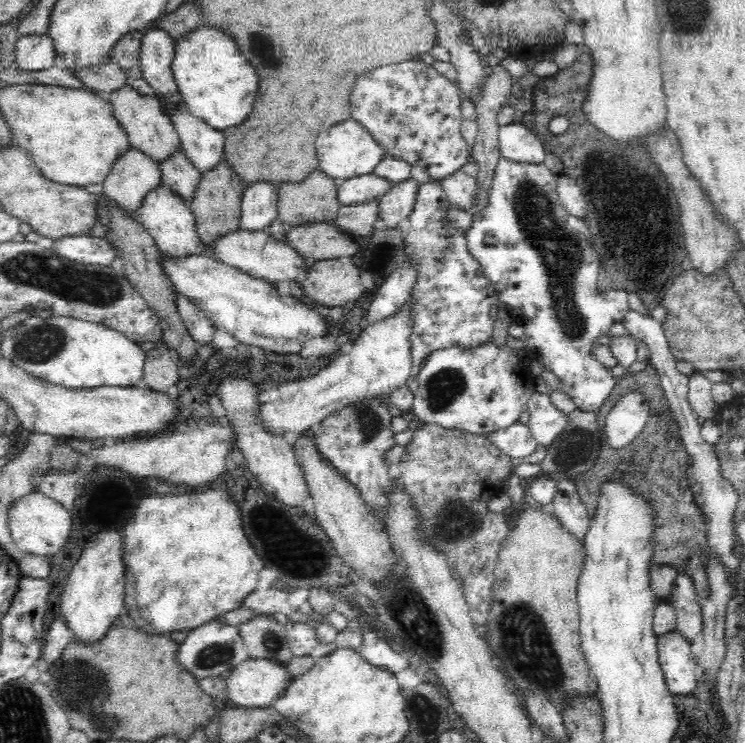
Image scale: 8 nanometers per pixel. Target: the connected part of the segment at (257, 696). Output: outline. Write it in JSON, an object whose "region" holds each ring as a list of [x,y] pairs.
{"region":[[[248,658],[225,675],[227,698],[232,706],[246,710],[269,708],[290,682],[286,666],[269,660]]]}

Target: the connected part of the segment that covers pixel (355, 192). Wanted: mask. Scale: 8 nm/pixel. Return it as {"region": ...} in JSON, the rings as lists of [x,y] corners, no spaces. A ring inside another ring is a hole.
{"region":[[[373,172],[355,176],[338,183],[336,194],[341,206],[362,204],[374,197],[380,198],[392,183]]]}

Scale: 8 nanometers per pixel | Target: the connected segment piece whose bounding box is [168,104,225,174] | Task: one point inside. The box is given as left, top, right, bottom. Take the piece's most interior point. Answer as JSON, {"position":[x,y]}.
{"position":[202,144]}

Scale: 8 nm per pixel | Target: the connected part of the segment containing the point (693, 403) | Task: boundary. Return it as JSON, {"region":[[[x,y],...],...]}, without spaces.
{"region":[[[695,371],[689,375],[687,399],[692,411],[704,420],[715,417],[719,405],[710,396],[713,383],[703,371]]]}

